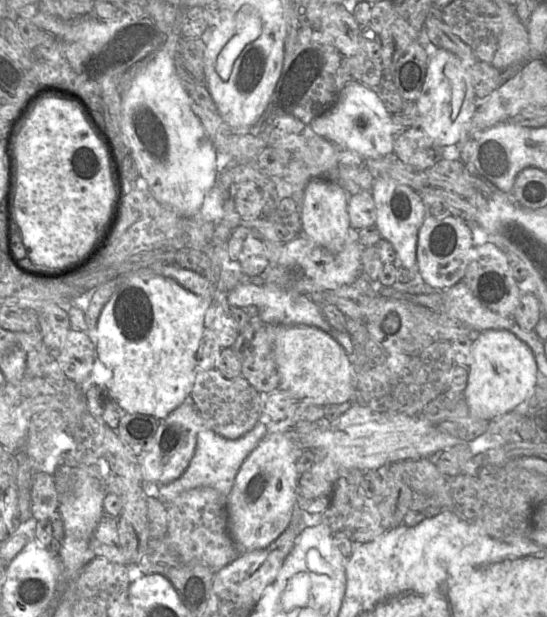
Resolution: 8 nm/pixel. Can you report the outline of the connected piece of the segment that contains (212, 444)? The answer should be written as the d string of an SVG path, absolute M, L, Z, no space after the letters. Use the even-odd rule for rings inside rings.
M197 413L197 442L193 457L183 474L166 484L146 483L151 495L162 502L173 501L182 492L197 487L208 486L227 497L233 487L240 466L253 451L261 439L268 433L264 423L257 422L246 434L237 439L226 439L208 427L205 420Z

